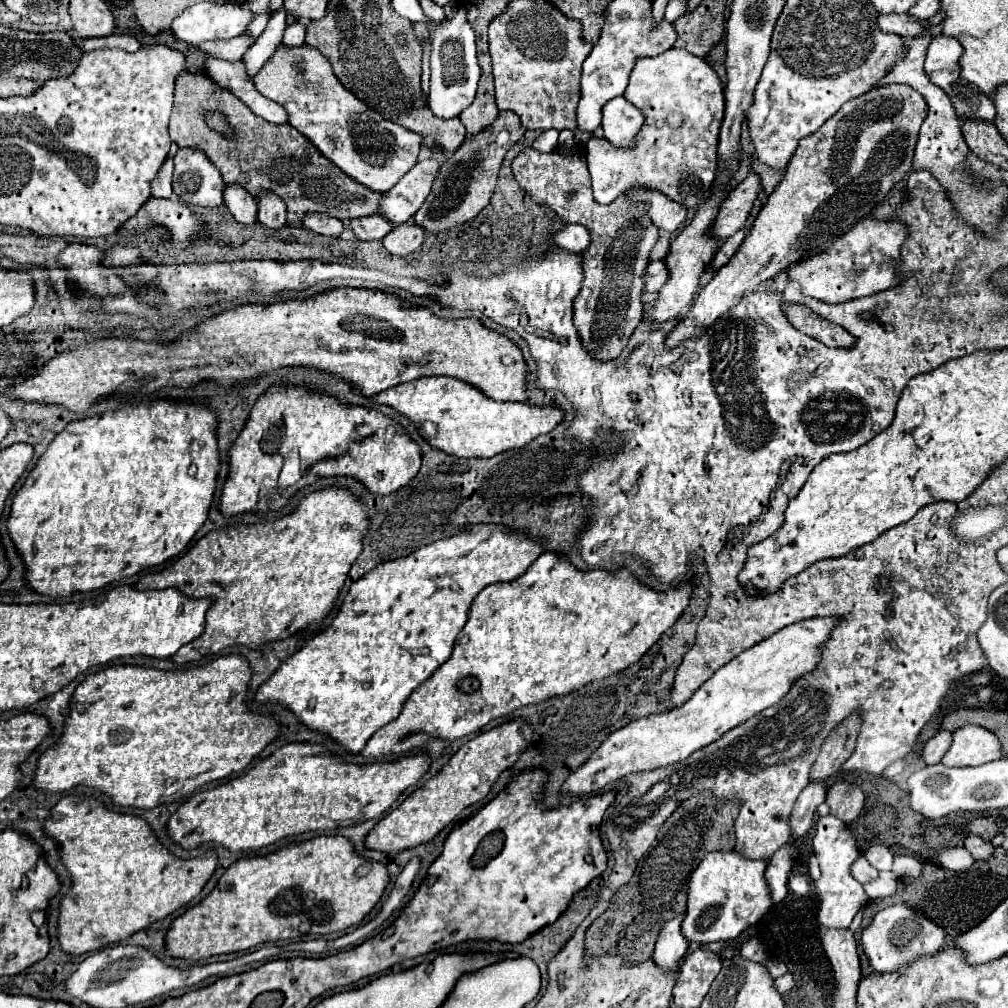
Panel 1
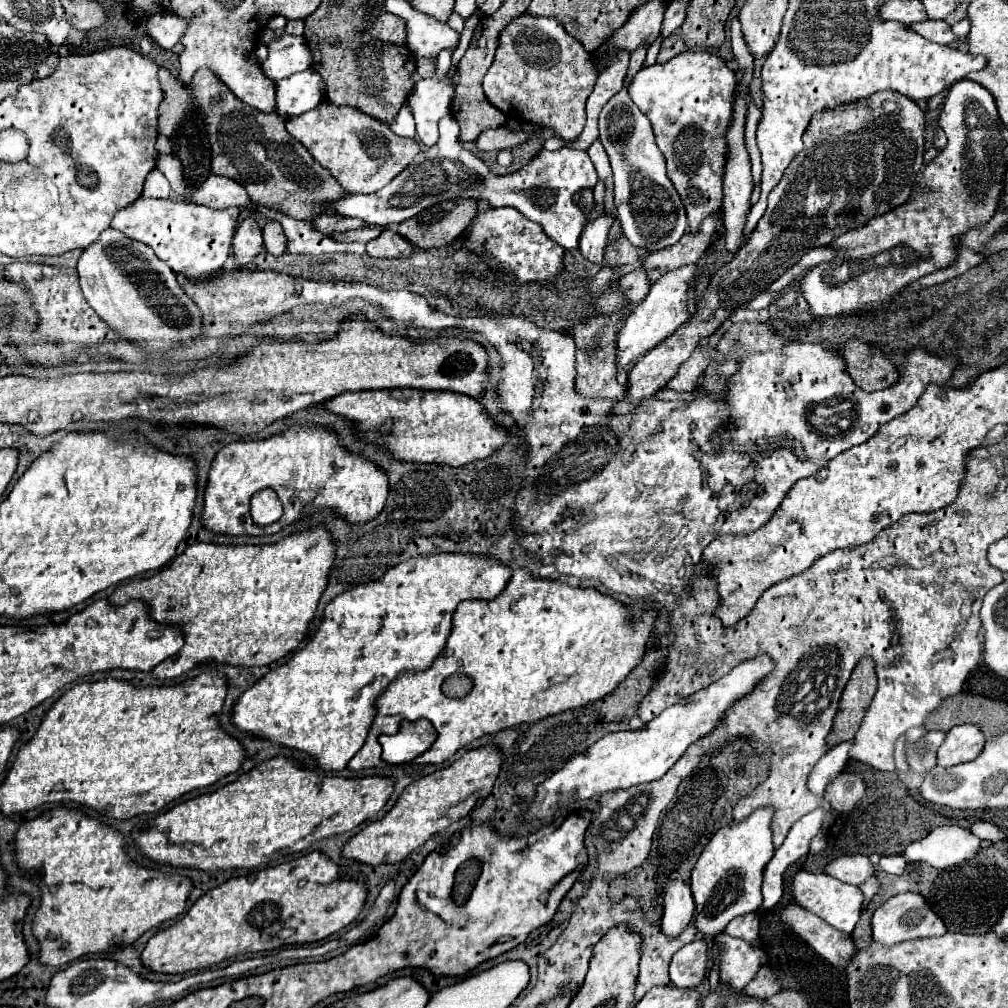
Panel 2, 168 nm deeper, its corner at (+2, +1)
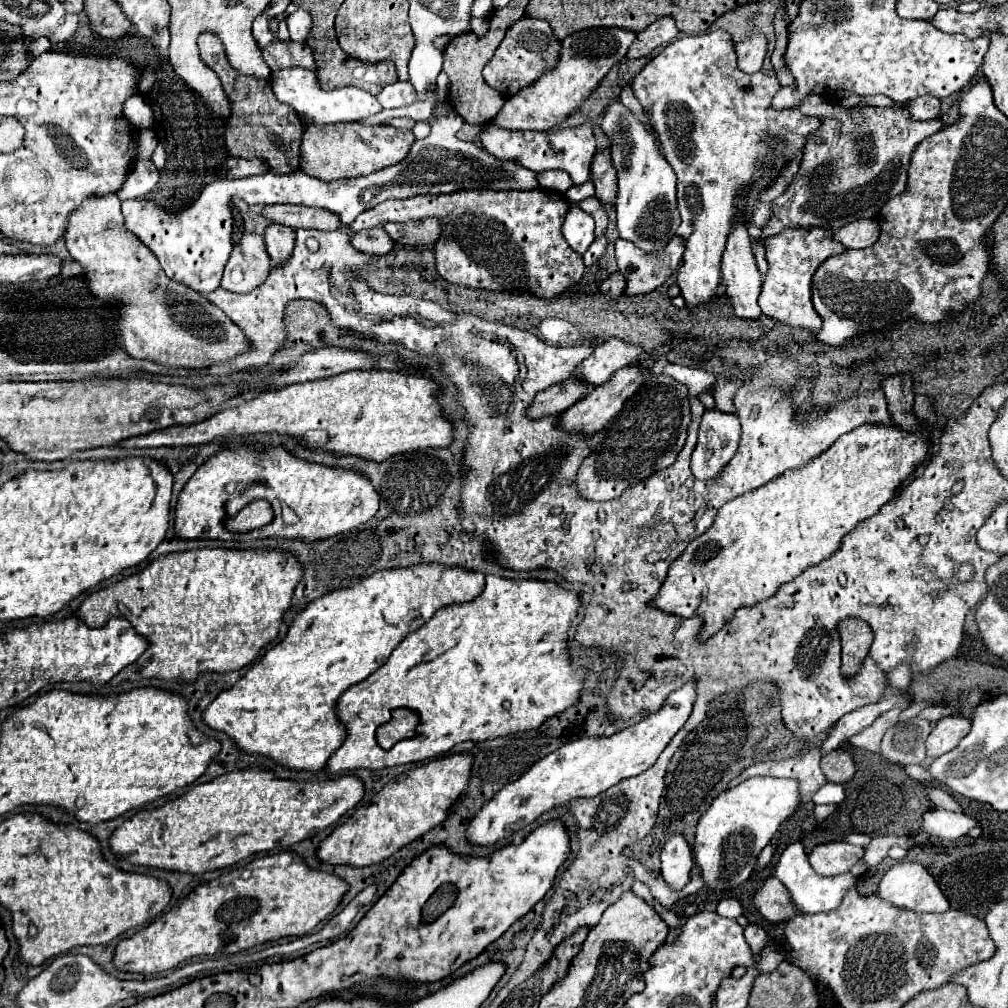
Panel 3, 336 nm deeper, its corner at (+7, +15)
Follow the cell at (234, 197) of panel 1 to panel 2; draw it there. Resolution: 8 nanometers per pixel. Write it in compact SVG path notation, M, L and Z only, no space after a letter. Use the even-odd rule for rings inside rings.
M246 219L244 223L238 225L236 235L234 235L234 259L236 259L236 267L244 269L250 267L252 261L256 259L256 255L260 255L262 251L262 231L258 227L256 221Z

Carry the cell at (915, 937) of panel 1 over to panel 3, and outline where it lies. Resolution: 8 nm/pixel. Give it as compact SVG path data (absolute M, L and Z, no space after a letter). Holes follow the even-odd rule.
M897 863L881 879L877 897L915 913L943 913L949 901L921 863Z

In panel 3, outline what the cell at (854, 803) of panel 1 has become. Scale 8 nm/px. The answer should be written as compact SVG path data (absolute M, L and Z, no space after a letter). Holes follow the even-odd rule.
M835 749L833 753L829 753L821 759L821 771L825 773L829 783L845 785L855 775L855 763L847 751Z

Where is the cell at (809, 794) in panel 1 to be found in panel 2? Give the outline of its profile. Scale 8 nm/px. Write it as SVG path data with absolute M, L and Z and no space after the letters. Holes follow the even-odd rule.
M842 741L838 745L834 745L824 757L820 757L820 761L814 765L810 777L808 777L808 789L814 793L814 795L824 795L824 789L826 785L842 773L846 761L848 761L848 751L850 747L854 745L854 741Z

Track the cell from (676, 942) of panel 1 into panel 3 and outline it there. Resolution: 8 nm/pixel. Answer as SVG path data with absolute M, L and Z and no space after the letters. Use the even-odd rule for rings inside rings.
M673 835L661 851L661 875L669 889L681 891L689 883L689 873L693 869L691 847L681 835Z

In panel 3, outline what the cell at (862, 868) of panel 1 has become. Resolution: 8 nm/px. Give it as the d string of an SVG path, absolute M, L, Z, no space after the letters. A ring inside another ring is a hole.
M833 841L817 845L809 855L809 863L819 875L841 875L851 871L851 867L861 861L863 847L851 845L847 841Z

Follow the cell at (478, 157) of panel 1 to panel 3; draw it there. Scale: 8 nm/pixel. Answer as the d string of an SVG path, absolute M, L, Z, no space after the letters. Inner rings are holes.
M433 217L419 219L419 221L407 221L403 225L399 225L399 223L387 223L383 227L387 229L389 237L395 243L409 245L409 247L435 245L435 241L441 237L441 225Z

